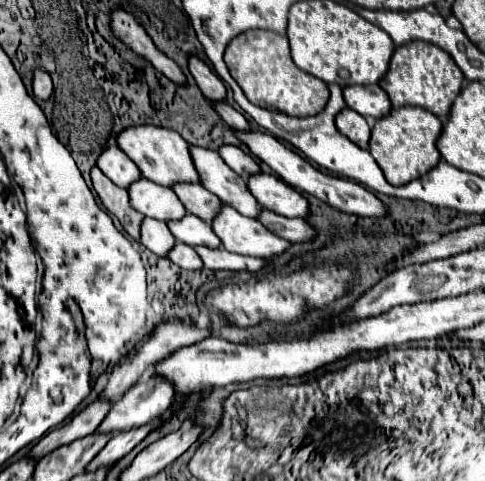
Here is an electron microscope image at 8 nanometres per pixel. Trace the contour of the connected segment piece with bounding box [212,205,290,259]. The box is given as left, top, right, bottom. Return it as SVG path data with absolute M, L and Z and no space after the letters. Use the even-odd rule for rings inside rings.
M222 205L220 215L212 219L212 229L226 251L240 255L268 259L290 247L290 241L280 239L256 219L244 217L226 205Z

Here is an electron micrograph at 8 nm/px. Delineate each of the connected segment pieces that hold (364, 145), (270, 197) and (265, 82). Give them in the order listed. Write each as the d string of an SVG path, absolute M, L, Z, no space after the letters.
M348 107L342 109L336 115L336 129L348 137L352 143L356 143L360 149L368 149L368 139L370 139L370 127L362 115L356 111L350 111Z
M256 173L246 179L248 191L254 199L268 211L274 211L284 217L306 217L308 215L308 201L294 191L294 187L286 185L280 177L272 173Z
M262 29L244 31L228 43L224 61L230 69L230 75L240 83L244 95L254 105L276 109L292 117L308 117L320 113L328 103L330 91L326 83L314 75L300 71L294 65L286 35L278 35L274 31L262 31Z

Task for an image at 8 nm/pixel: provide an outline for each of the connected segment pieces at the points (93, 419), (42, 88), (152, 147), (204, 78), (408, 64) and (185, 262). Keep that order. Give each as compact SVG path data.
M94 401L90 403L86 409L82 409L80 413L76 413L68 423L64 423L62 427L56 427L52 431L48 431L48 435L44 435L26 455L32 461L42 459L46 453L58 449L60 445L72 443L74 439L82 439L90 433L94 433L94 429L98 427L98 423L102 423L102 419L106 417L106 413L110 411L110 403L104 401Z
M34 69L34 77L32 77L32 91L38 99L48 99L52 95L52 79L46 71L42 69Z
M134 125L116 135L116 145L136 163L142 177L146 177L158 185L172 187L174 183L182 183L182 181L186 181L186 183L200 181L198 173L192 165L188 143L172 129L162 129L156 125Z
M192 55L188 59L188 69L192 73L192 77L196 79L200 91L204 93L206 99L216 99L216 101L224 101L224 95L226 95L226 87L224 83L210 71L210 67L198 59L196 55Z
M410 41L394 49L390 67L386 75L378 81L378 85L388 93L394 109L404 105L418 105L434 113L438 119L446 121L454 97L462 89L462 81L462 71L446 51L426 41Z
M176 243L170 251L168 251L168 255L166 255L172 263L176 263L178 267L182 267L182 269L202 269L202 261L200 261L200 257L196 255L196 251L190 247L190 245L186 245L186 243Z

